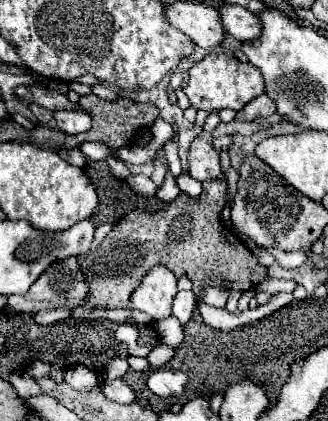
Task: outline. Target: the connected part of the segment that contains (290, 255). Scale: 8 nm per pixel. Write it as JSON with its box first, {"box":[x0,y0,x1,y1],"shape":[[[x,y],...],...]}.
{"box":[263,248,307,269],"shape":[[[263,248],[266,252],[270,252],[276,261],[286,269],[293,269],[307,261],[306,255],[302,251],[285,252],[275,248]]]}

